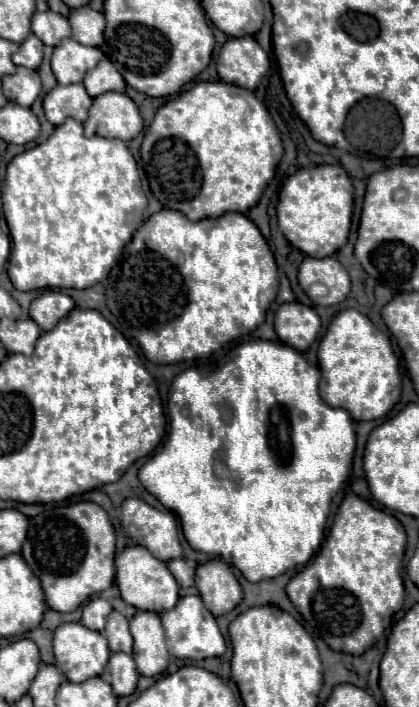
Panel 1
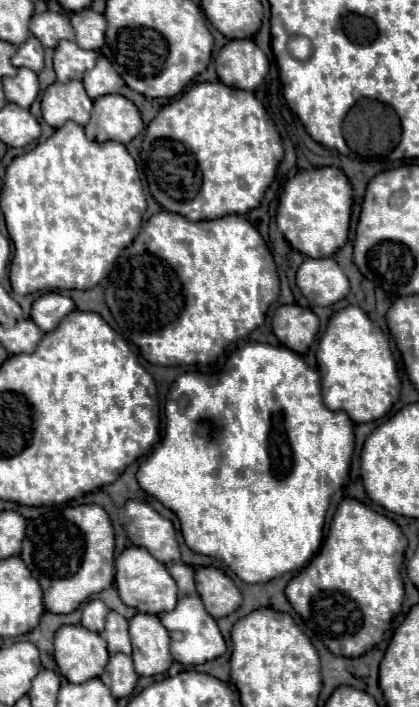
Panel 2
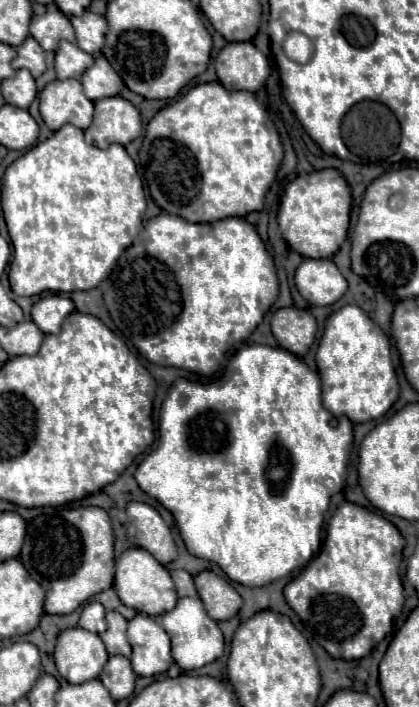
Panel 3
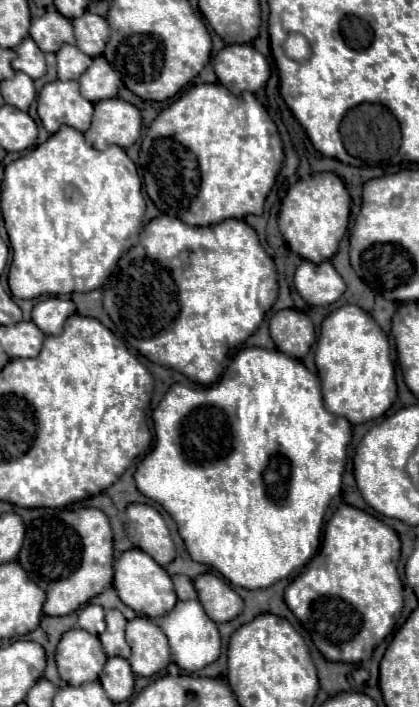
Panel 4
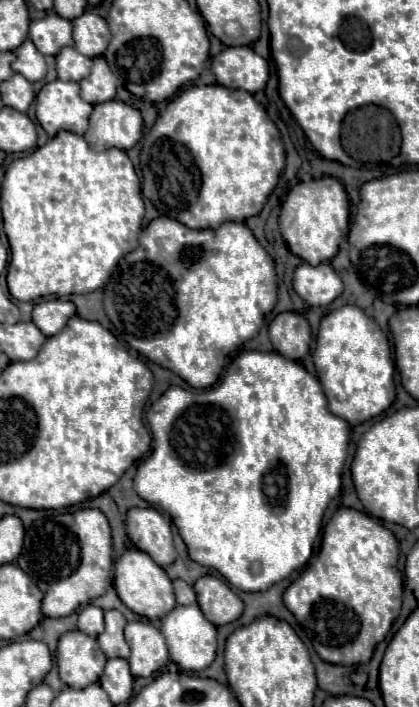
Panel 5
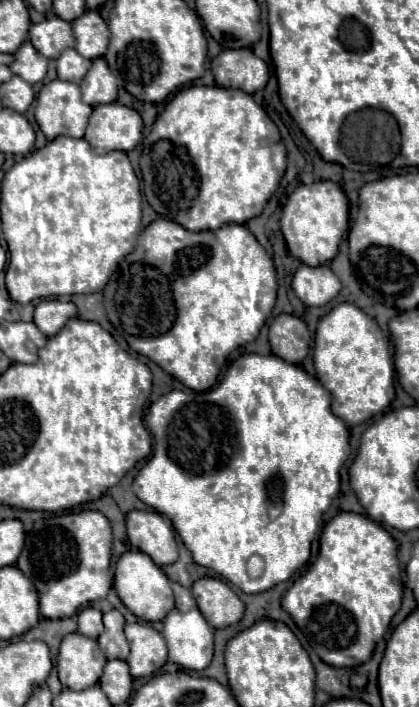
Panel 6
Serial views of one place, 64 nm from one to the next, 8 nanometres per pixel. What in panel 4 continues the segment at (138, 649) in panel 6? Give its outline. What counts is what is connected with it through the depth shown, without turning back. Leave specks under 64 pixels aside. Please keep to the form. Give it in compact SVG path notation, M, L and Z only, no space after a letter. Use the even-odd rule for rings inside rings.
M134 618L128 622L126 626L126 640L132 648L132 656L128 658L130 666L132 666L132 672L136 676L152 676L160 670L164 670L168 664L170 664L170 648L168 648L168 640L164 636L164 632L148 618Z

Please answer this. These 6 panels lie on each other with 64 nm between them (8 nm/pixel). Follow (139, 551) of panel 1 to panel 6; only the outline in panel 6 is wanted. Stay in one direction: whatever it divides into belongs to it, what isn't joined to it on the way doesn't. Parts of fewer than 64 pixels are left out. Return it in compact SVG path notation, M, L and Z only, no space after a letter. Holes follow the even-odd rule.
M128 550L116 562L114 590L120 596L120 600L124 602L124 606L134 616L138 616L140 620L146 620L146 622L164 620L164 616L174 608L174 596L172 596L168 576L162 572L160 566L156 566L152 562L150 556L144 556L144 552L140 552L140 550Z

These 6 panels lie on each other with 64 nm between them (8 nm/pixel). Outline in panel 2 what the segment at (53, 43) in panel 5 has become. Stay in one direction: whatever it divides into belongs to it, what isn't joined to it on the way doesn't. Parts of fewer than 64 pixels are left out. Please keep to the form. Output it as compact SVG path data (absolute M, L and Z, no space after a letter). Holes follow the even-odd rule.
M50 10L32 16L30 32L42 42L44 48L56 48L60 40L74 40L74 28L70 20L64 14Z

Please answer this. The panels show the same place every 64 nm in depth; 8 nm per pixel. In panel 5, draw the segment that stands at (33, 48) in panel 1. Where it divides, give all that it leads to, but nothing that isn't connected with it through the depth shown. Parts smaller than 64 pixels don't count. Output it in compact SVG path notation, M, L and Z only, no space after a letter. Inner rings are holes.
M26 40L20 48L14 50L16 62L12 64L12 70L22 74L30 82L38 82L46 76L46 60L44 56L36 50L32 40Z

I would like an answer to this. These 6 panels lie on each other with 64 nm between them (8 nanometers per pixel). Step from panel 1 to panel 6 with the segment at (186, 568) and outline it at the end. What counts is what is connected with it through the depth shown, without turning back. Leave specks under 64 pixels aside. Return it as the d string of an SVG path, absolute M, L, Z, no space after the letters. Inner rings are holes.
M174 582L172 590L174 590L174 600L176 600L176 610L188 612L188 610L192 610L196 606L196 600L194 600L194 596L192 596L192 592L188 588Z

